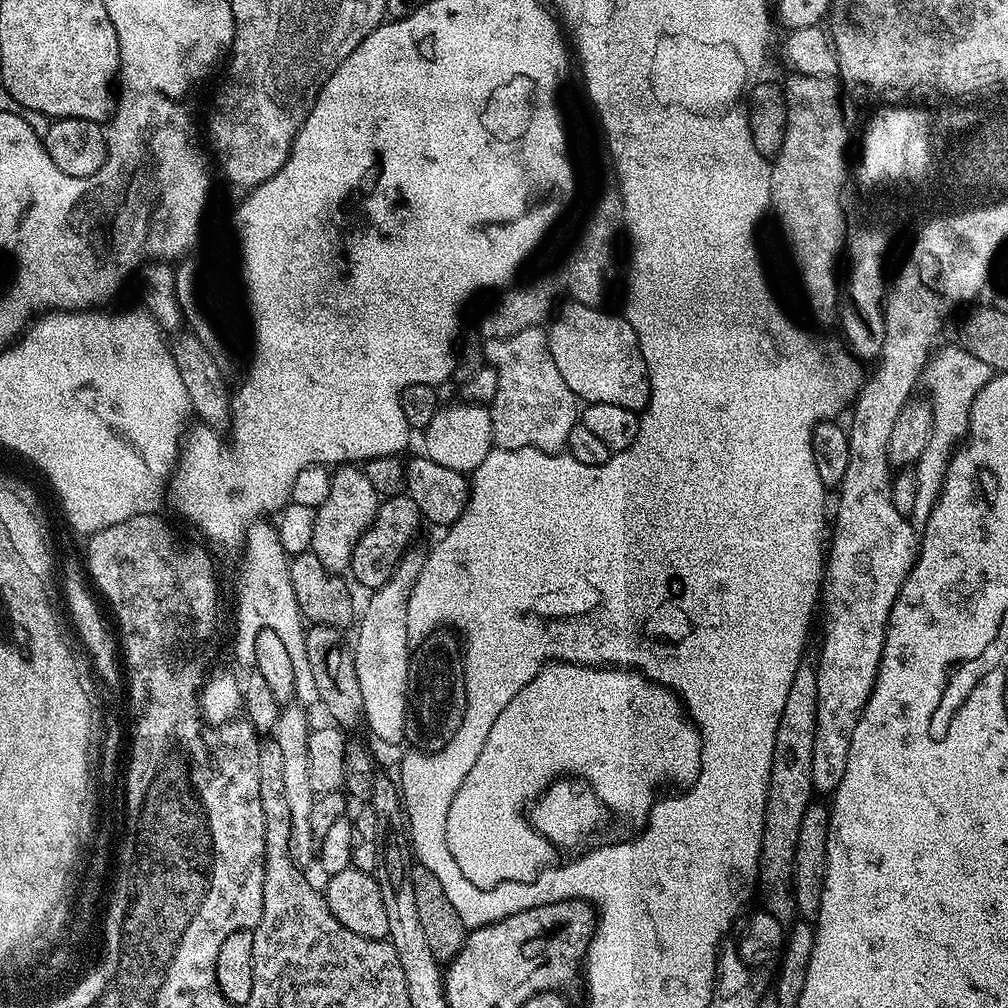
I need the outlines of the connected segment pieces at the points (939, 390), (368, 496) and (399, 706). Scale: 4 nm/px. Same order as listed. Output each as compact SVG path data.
M964 347L944 348L931 361L932 368L940 372L932 380L932 437L928 440L926 450L920 455L915 465L916 471L916 505L913 506L911 515L915 523L922 526L930 518L932 507L940 497L940 487L944 485L944 475L948 469L949 459L954 451L954 446L965 439L968 431L968 412L972 409L974 398L984 389L992 379L993 369L987 368L978 358L974 358Z
M340 466L332 472L330 494L327 495L326 502L315 509L314 538L310 549L328 572L344 574L351 569L354 546L371 526L372 519L380 509L381 499L374 486L370 486L370 478L366 478L363 467Z
M405 553L387 582L369 595L371 598L365 610L362 610L356 628L358 640L353 657L362 691L362 714L371 732L386 744L402 742L406 736L404 722L408 685L412 676L412 641L408 634L406 614L409 595L424 561L422 556L414 553Z

